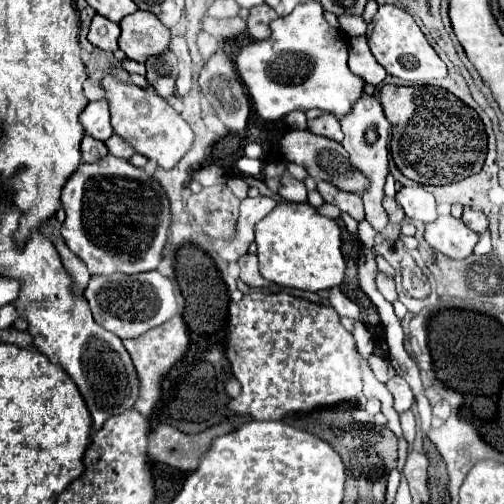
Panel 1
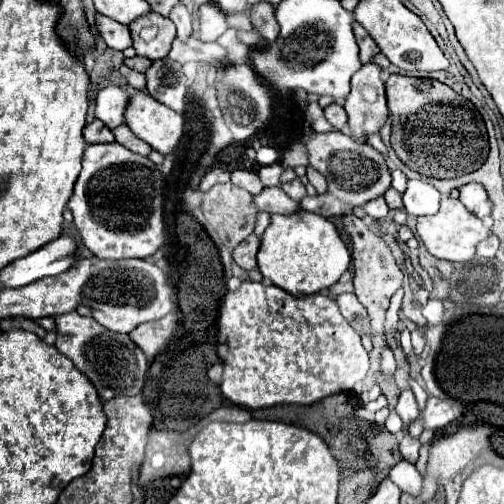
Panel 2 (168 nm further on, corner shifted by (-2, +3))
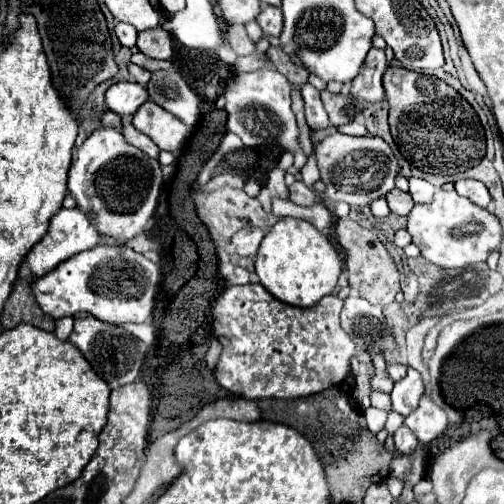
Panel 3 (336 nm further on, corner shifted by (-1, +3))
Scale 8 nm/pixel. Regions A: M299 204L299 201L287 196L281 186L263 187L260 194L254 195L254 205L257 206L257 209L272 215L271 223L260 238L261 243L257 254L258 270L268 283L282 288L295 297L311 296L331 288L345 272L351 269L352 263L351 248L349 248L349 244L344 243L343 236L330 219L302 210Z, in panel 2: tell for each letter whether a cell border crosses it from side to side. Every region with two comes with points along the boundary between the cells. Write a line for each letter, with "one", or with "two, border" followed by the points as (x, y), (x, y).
A: two, border (302, 210), (293, 213), (273, 212), (271, 214)

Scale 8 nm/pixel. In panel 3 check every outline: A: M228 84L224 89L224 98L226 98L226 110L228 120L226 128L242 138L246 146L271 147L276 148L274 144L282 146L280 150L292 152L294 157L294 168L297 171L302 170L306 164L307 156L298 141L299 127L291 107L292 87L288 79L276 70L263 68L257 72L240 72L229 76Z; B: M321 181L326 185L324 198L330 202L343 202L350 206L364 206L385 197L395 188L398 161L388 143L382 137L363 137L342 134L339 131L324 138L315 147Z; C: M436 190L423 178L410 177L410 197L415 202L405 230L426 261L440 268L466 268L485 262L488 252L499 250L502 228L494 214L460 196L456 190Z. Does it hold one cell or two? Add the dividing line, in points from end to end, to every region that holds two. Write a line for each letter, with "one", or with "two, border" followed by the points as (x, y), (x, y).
A: one
B: one
C: two, border (436, 190), (429, 203), (415, 204)

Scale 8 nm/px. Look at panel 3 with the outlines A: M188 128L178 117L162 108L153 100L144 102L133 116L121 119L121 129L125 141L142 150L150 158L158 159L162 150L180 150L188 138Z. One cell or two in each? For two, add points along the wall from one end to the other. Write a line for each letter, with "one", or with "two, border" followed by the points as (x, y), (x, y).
A: two, border (130, 118), (131, 123), (161, 150)

